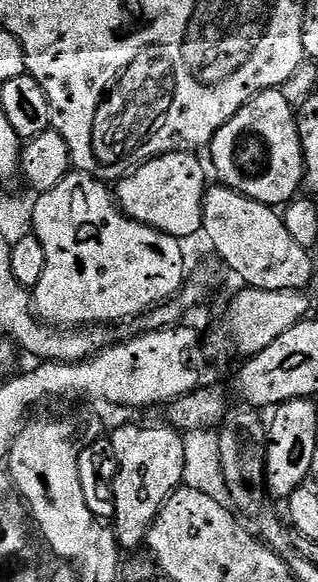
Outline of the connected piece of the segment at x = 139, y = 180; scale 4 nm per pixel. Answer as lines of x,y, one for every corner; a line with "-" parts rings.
179,149
170,151
166,155
157,155
147,163
141,163
126,178
119,179
116,184
116,202
122,212
129,219
148,225
165,235
171,235
173,239
179,241
187,241
186,239
192,238
194,234
199,234
202,231
202,204
206,198
208,182
206,183
206,171
202,168
201,161
194,155
197,154
190,149

